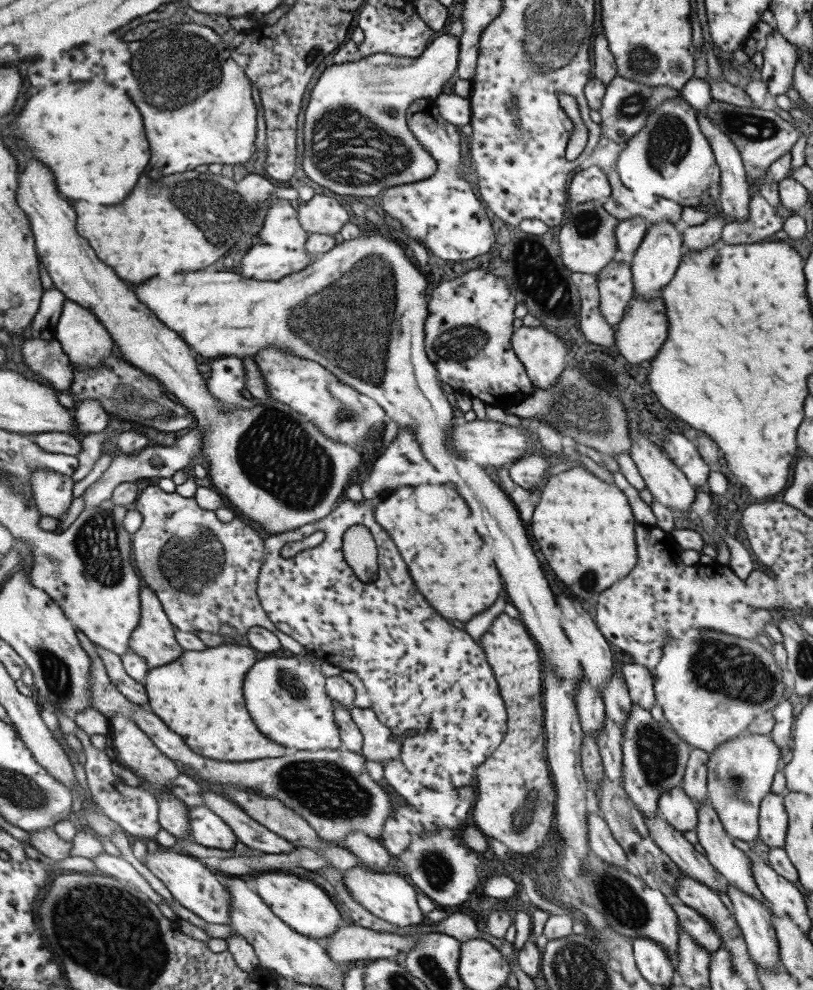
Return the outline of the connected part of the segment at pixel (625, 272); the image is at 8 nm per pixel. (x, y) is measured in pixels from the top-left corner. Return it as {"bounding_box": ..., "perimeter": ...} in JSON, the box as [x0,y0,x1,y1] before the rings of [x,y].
{"bounding_box":[597,258,635,326],"perimeter":[[[620,258],[610,261],[604,268],[597,272],[597,287],[599,288],[599,306],[606,322],[612,326],[617,325],[623,314],[630,308],[630,300],[634,298],[635,286],[633,283],[633,274],[631,265],[620,262]]]}

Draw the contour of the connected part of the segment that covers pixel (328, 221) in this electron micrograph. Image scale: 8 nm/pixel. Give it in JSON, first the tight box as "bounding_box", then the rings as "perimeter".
{"bounding_box":[295,194,350,236],"perimeter":[[[315,194],[314,198],[303,203],[295,203],[300,227],[306,233],[338,236],[340,230],[350,222],[348,208],[340,206],[338,200]]]}

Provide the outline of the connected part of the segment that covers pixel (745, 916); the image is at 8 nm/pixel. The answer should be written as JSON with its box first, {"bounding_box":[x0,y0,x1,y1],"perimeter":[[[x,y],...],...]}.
{"bounding_box":[727,883,784,971],"perimeter":[[[727,883],[727,895],[734,906],[734,918],[742,931],[751,959],[765,969],[784,971],[772,912],[761,900],[746,894],[732,883]]]}

